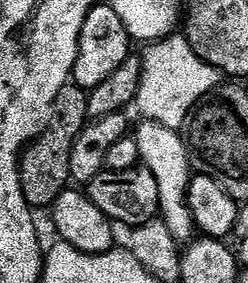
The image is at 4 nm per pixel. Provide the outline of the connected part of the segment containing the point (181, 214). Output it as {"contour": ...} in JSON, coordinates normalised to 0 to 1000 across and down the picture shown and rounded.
{"contour":[[[569,420],[560,435],[552,452],[544,442],[540,477],[556,502],[577,590],[597,594],[605,615],[621,615],[625,636],[637,640],[641,774],[661,777],[669,799],[685,799],[685,827],[702,827],[710,848],[770,852],[794,816],[758,724],[758,661],[778,629],[782,597],[774,558],[742,509],[742,484],[714,456],[673,452],[621,424]]]}

